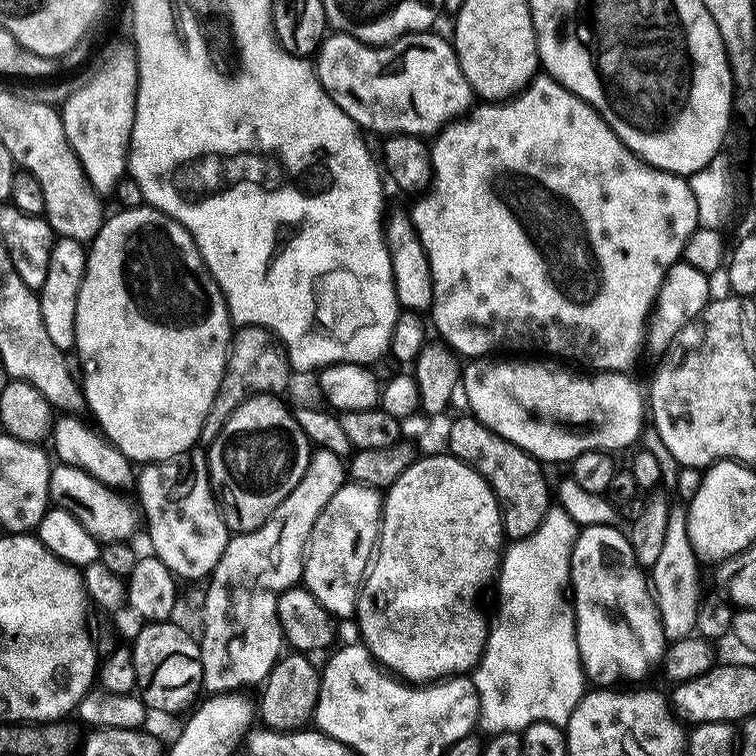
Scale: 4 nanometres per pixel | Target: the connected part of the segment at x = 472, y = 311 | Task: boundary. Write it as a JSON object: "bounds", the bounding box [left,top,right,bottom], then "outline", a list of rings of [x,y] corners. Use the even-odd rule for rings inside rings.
{"bounds":[410,74,698,373],"outline":[[[547,74],[533,76],[527,87],[511,98],[484,102],[479,106],[481,108],[473,107],[463,118],[444,124],[435,133],[436,141],[430,144],[431,183],[420,194],[424,196],[418,197],[416,205],[410,208],[412,225],[416,227],[430,262],[434,286],[430,317],[440,331],[439,339],[460,358],[539,354],[544,358],[557,356],[560,362],[573,360],[576,364],[585,364],[588,370],[631,373],[631,368],[640,360],[644,335],[647,332],[649,335],[650,317],[660,299],[660,288],[673,264],[683,257],[690,234],[698,227],[698,206],[694,202],[691,183],[677,173],[663,172],[661,168],[651,168],[645,164],[621,142],[618,134],[614,134],[612,127],[586,101]]]}

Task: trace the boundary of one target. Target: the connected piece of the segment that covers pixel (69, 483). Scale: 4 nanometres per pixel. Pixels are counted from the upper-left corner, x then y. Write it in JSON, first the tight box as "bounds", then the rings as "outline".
{"bounds":[50,463,142,545],"outline":[[[57,463],[50,474],[50,500],[55,507],[64,508],[82,526],[86,526],[95,540],[99,540],[101,545],[112,544],[116,541],[131,541],[131,536],[135,534],[136,527],[141,527],[142,516],[137,505],[132,504],[124,497],[123,491],[111,488],[108,484],[103,484],[98,478],[91,476],[86,470],[75,468],[69,464]]]}

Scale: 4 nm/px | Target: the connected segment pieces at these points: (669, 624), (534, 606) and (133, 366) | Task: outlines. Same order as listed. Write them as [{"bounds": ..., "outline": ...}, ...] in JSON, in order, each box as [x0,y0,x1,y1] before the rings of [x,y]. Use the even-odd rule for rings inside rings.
[{"bounds":[650,502,702,641],"outline":[[[676,502],[668,509],[666,534],[662,551],[657,562],[650,568],[650,587],[656,597],[656,608],[660,612],[660,621],[665,641],[681,640],[696,632],[698,610],[702,606],[698,588],[698,570],[701,561],[692,549],[688,533],[688,510],[683,503]]]},{"bounds":[470,507,586,734],"outline":[[[549,507],[548,512],[550,520],[545,520],[542,534],[530,534],[521,540],[511,541],[502,553],[498,573],[500,609],[496,612],[496,621],[491,621],[484,652],[470,676],[476,693],[480,695],[478,724],[488,734],[523,733],[524,729],[538,723],[567,725],[570,714],[574,714],[574,706],[578,706],[586,691],[586,677],[580,665],[576,641],[576,613],[569,596],[572,571],[570,546],[575,546],[576,542],[554,540],[554,518],[562,522],[560,507]]]},{"bounds":[74,206,234,465],"outline":[[[145,206],[142,208],[120,208],[116,213],[105,219],[98,234],[90,241],[88,261],[82,278],[82,286],[78,290],[78,306],[74,314],[74,330],[76,331],[75,353],[81,358],[84,368],[82,391],[87,411],[92,411],[91,419],[98,425],[99,431],[126,458],[137,465],[156,464],[159,460],[169,460],[175,456],[197,447],[202,422],[206,422],[206,414],[210,414],[210,406],[218,394],[218,386],[224,377],[224,367],[228,361],[228,349],[234,335],[230,323],[228,304],[224,301],[224,291],[210,274],[194,238],[188,230],[157,208]]]}]

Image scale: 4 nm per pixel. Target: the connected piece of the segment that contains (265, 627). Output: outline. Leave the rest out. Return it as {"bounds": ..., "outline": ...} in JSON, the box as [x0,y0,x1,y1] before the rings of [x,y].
{"bounds":[198,450,346,694],"outline":[[[316,450],[309,455],[308,465],[306,466],[306,474],[302,474],[302,478],[298,482],[298,486],[294,486],[294,490],[290,490],[290,494],[286,494],[284,501],[278,506],[278,510],[274,510],[274,514],[270,514],[270,518],[266,518],[266,522],[258,530],[253,532],[241,532],[233,535],[228,541],[226,550],[222,554],[222,558],[218,562],[216,569],[212,571],[210,579],[207,581],[208,593],[204,596],[204,633],[199,633],[198,643],[200,645],[200,657],[202,658],[202,670],[204,671],[203,687],[208,688],[212,694],[236,694],[239,688],[252,688],[263,685],[268,679],[270,670],[275,666],[277,660],[282,655],[282,649],[285,647],[284,635],[280,629],[278,622],[278,600],[280,595],[286,590],[297,587],[301,583],[304,574],[304,557],[308,551],[308,539],[314,530],[314,522],[318,522],[318,518],[322,514],[322,510],[326,510],[326,502],[330,502],[330,498],[334,498],[334,494],[338,494],[338,490],[346,483],[346,464],[341,457],[336,456],[332,452],[325,450]]]}

